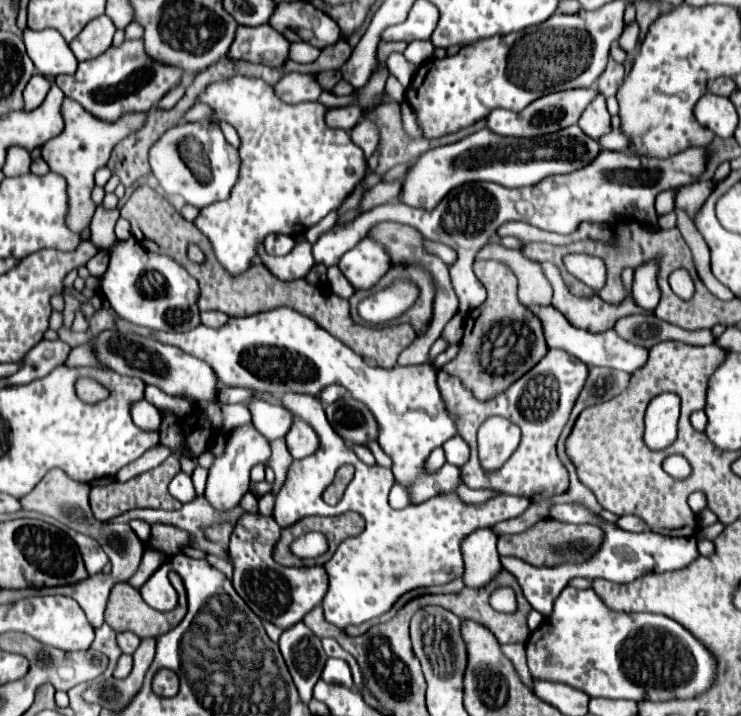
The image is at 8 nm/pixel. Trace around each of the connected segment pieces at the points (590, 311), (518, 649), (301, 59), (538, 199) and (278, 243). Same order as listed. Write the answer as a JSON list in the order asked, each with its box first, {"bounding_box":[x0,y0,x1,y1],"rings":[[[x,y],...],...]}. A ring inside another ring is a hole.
[{"bounding_box":[542,262,647,330],"rings":[[[545,262],[542,264],[543,274],[547,276],[547,280],[551,282],[553,286],[553,306],[569,320],[569,324],[575,324],[575,328],[583,328],[583,330],[611,330],[615,326],[615,322],[623,316],[629,316],[629,314],[647,314],[645,308],[637,308],[635,300],[633,300],[633,294],[631,294],[631,282],[633,282],[633,270],[631,268],[625,268],[623,270],[623,286],[625,286],[625,300],[611,306],[607,302],[603,302],[601,298],[575,298],[573,294],[567,292],[565,284],[563,284],[563,279],[559,270],[554,264]]]},{"bounding_box":[503,644,531,688],"rings":[[[505,644],[503,654],[513,662],[515,670],[519,672],[521,680],[531,688],[531,674],[527,668],[527,658],[525,658],[525,646],[523,644]]]},{"bounding_box":[291,42,319,64],"rings":[[[297,42],[297,44],[291,44],[291,60],[299,62],[299,64],[311,64],[319,58],[319,50],[309,46],[309,44],[303,44],[303,42]]]},{"bounding_box":[323,148,707,314],"rings":[[[687,148],[671,158],[643,158],[625,152],[601,150],[599,156],[587,164],[587,168],[579,168],[575,172],[563,176],[549,176],[547,180],[531,186],[531,188],[505,188],[493,182],[469,182],[455,190],[451,190],[435,210],[423,212],[421,208],[409,208],[405,204],[383,204],[345,226],[335,226],[333,230],[323,234],[323,266],[335,266],[341,256],[365,238],[369,228],[373,228],[381,220],[393,220],[419,230],[427,240],[437,240],[441,244],[451,246],[457,252],[455,264],[449,268],[451,284],[455,288],[459,300],[459,312],[467,314],[477,308],[485,300],[485,288],[479,284],[473,273],[475,252],[483,248],[491,236],[497,234],[497,228],[505,222],[519,220],[531,226],[537,226],[547,232],[571,234],[579,228],[581,222],[617,222],[633,210],[633,198],[637,196],[637,220],[647,224],[647,228],[657,226],[657,212],[653,202],[659,192],[675,190],[699,180],[699,176],[707,168],[707,150],[705,148]]]},{"bounding_box":[267,234,295,256],"rings":[[[271,234],[267,236],[267,252],[273,256],[285,256],[293,250],[295,240],[291,236],[283,236],[283,234]]]}]

